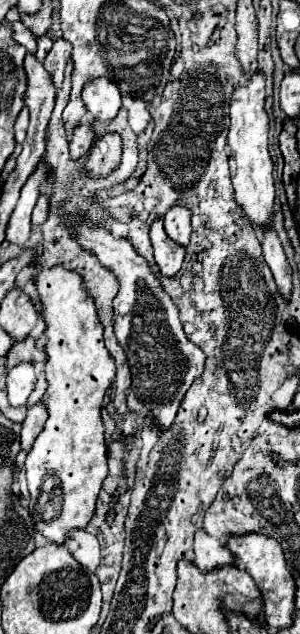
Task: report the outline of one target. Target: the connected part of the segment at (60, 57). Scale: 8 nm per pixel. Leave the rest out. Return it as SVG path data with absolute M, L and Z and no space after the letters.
M58 37L52 45L52 49L48 51L46 59L42 61L44 69L48 69L52 83L56 85L56 89L62 87L64 81L64 67L70 61L70 53L72 53L72 45L68 45L68 41L64 41L62 37Z

